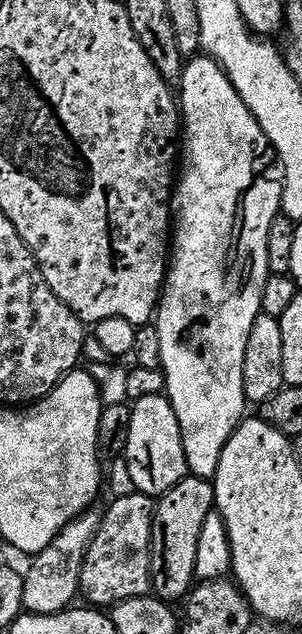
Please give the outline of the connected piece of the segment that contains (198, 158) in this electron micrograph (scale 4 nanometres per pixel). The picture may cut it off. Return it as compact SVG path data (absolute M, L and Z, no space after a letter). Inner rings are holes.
M206 54L190 57L184 63L183 75L177 81L177 100L181 105L181 171L173 188L173 200L177 205L173 212L173 255L167 266L167 275L163 278L163 291L159 294L153 325L160 336L159 367L163 369L165 395L173 406L173 414L177 414L177 426L181 426L181 446L185 450L188 473L211 478L217 470L217 462L221 458L221 450L225 442L229 442L233 430L245 416L241 362L245 358L245 338L249 338L249 326L253 326L253 318L257 318L257 314L261 311L259 307L261 290L269 275L265 254L265 234L269 234L269 222L273 222L273 218L280 215L281 196L278 191L266 192L263 188L251 188L251 183L255 180L255 159L259 156L259 147L264 147L265 137L257 118L253 118L249 106L241 102L241 94L237 94L233 82L229 82L229 78L223 73L223 68L217 61Z

